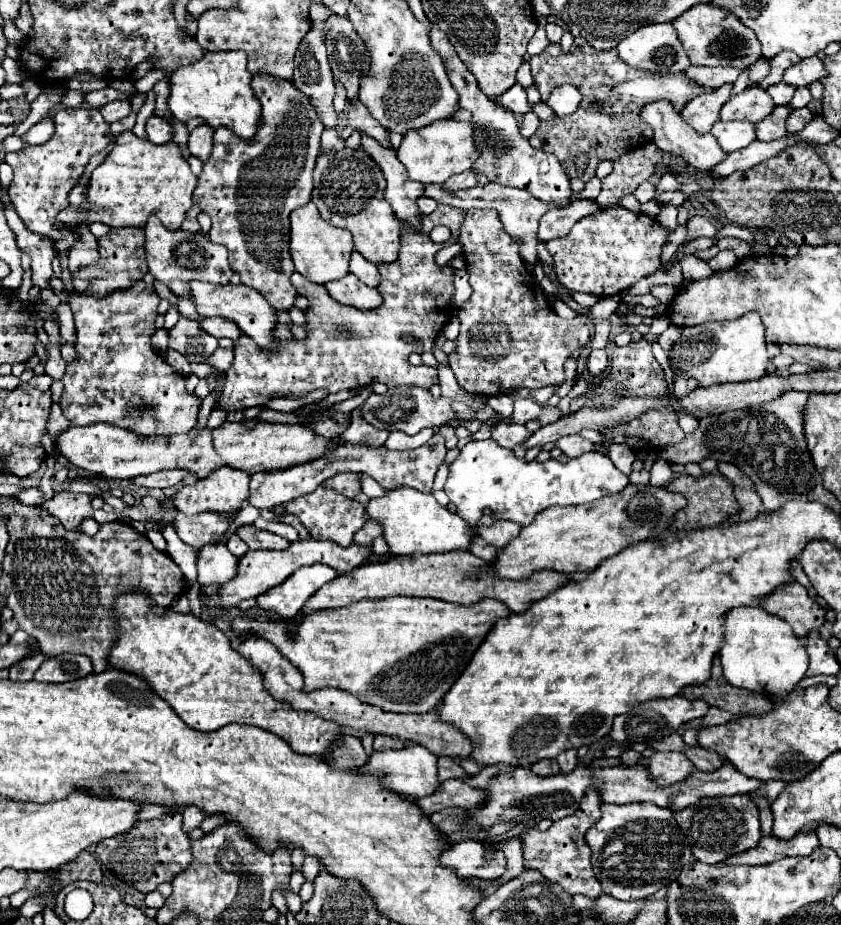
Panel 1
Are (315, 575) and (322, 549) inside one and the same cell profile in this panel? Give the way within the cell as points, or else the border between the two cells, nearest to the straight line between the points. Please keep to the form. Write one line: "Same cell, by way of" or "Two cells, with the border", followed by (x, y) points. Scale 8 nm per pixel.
Two cells, with the border (264, 594), (267, 590), (285, 582), (287, 578), (290, 578), (303, 566), (312, 566), (318, 563), (324, 564), (336, 570), (338, 575)

